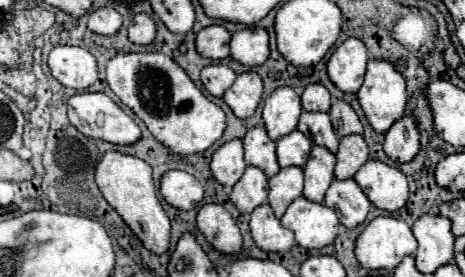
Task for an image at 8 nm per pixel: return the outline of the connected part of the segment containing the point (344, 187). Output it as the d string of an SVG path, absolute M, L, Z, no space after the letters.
M334 179L326 191L324 205L334 209L340 223L348 229L358 227L366 219L370 209L368 197L362 193L362 189L354 179L344 179L344 181Z

